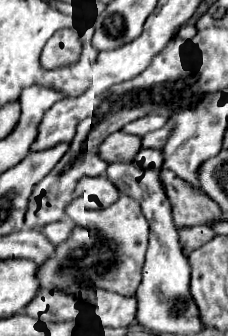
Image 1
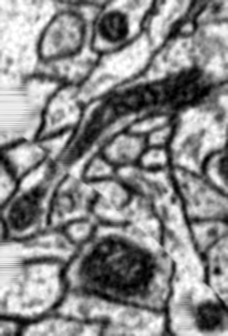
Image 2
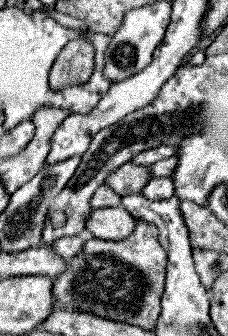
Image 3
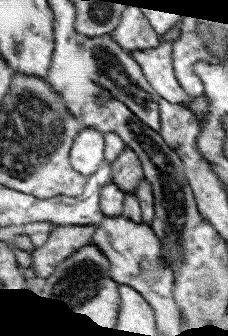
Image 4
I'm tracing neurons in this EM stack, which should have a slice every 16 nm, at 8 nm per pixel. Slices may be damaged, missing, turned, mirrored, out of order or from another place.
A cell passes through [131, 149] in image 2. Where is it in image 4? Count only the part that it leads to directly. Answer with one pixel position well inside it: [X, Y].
[126, 172]

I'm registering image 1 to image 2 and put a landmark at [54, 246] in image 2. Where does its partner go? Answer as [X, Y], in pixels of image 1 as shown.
[28, 245]

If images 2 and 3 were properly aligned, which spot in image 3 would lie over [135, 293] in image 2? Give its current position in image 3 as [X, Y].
[125, 310]

